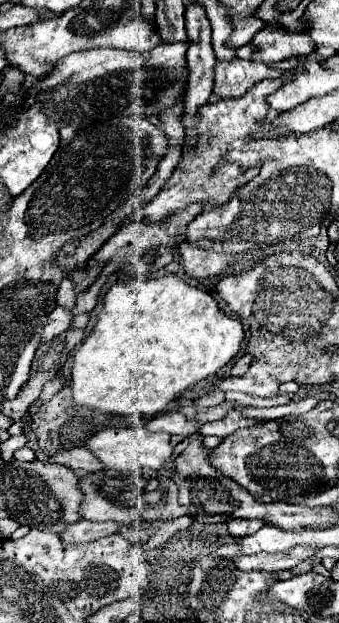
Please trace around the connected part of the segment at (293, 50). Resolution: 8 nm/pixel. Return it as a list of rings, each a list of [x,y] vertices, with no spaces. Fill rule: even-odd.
[[[265,26],[263,30],[257,32],[257,36],[249,44],[241,46],[237,52],[239,52],[237,56],[243,60],[271,64],[271,62],[285,60],[289,56],[311,54],[313,44],[305,32],[289,34],[279,28],[271,30],[271,26]]]

